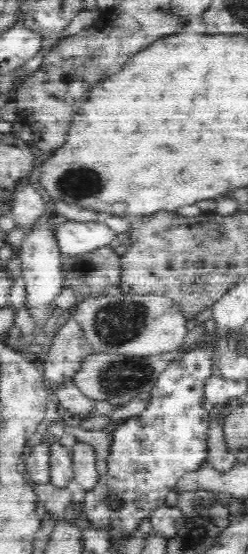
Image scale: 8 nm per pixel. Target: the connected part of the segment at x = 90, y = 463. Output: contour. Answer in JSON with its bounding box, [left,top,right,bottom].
[73,442,99,490]

